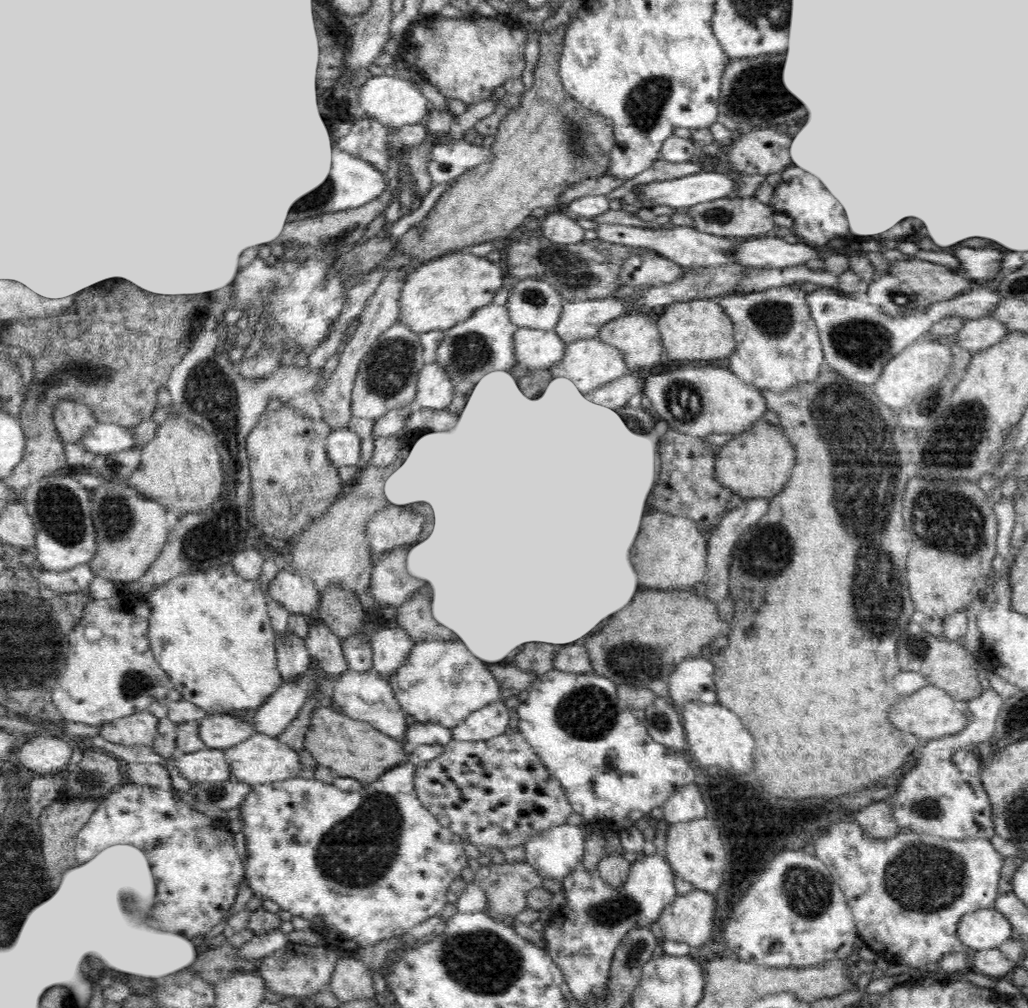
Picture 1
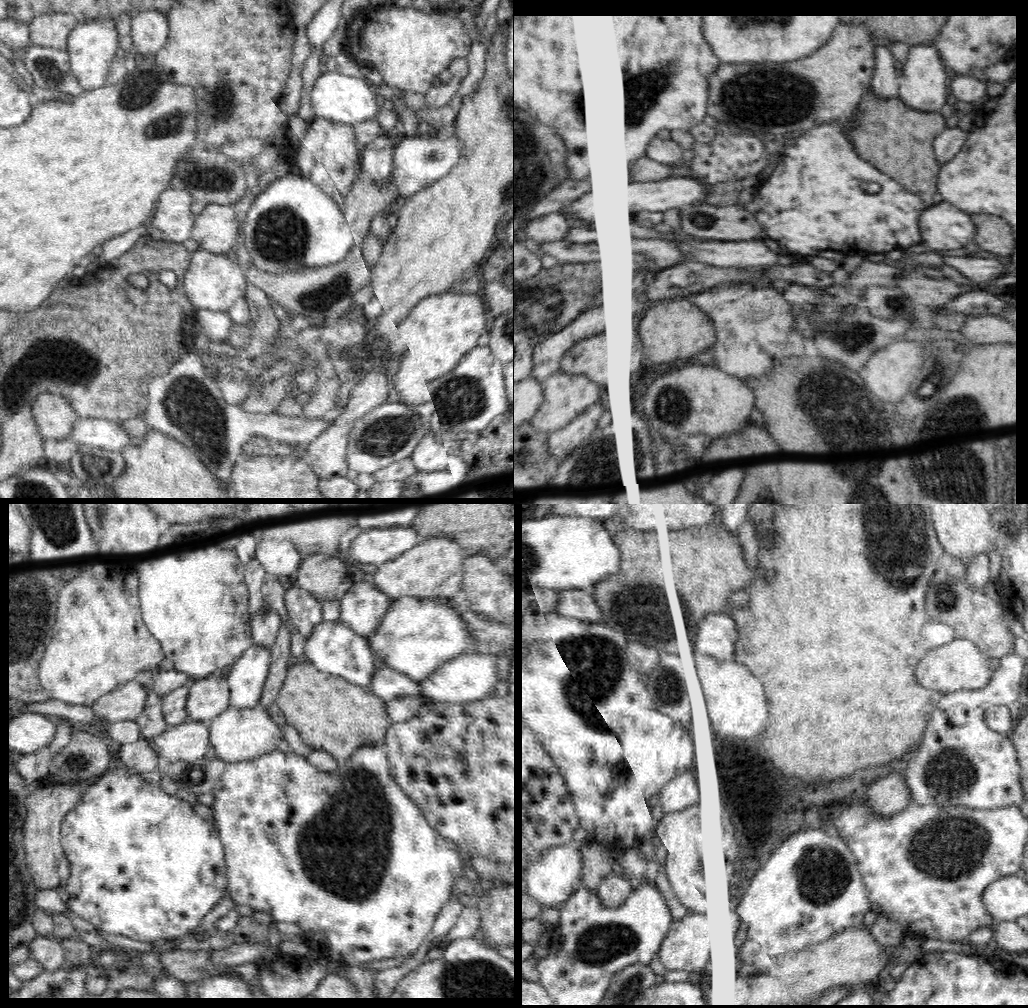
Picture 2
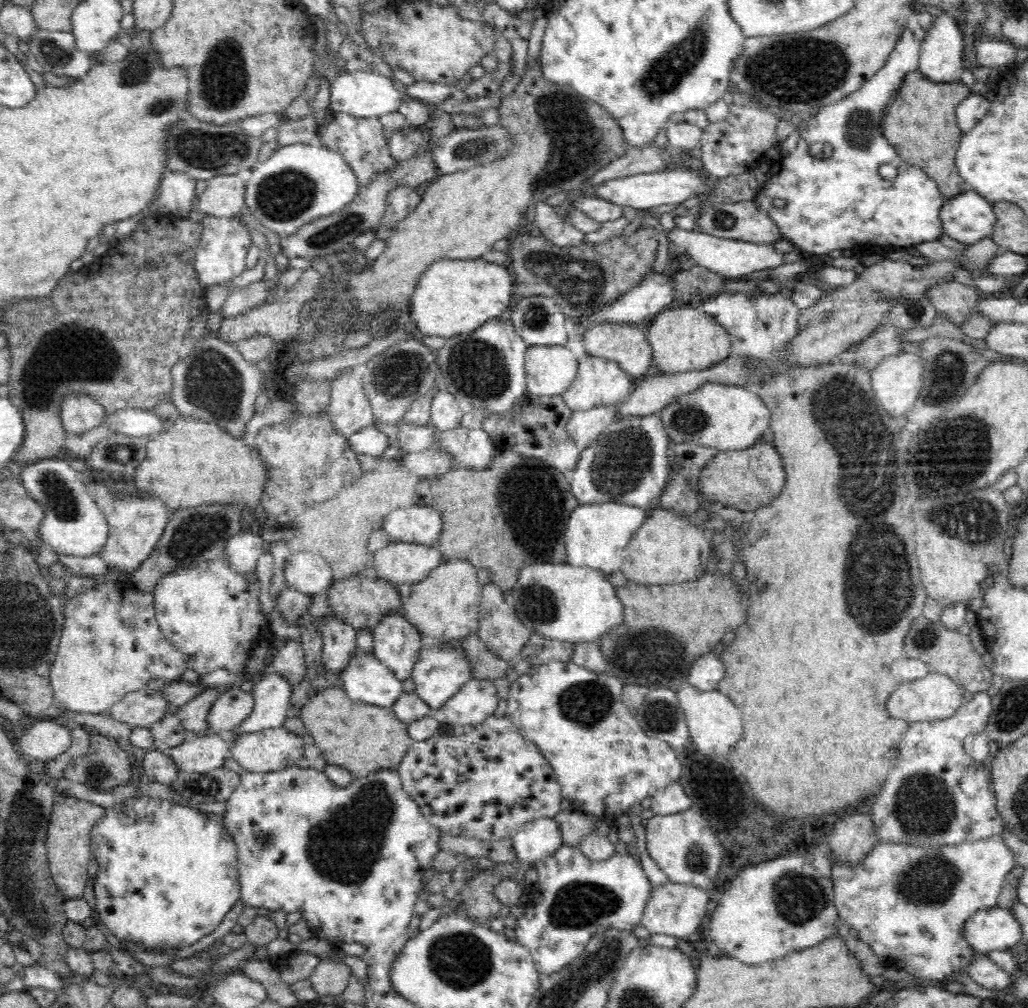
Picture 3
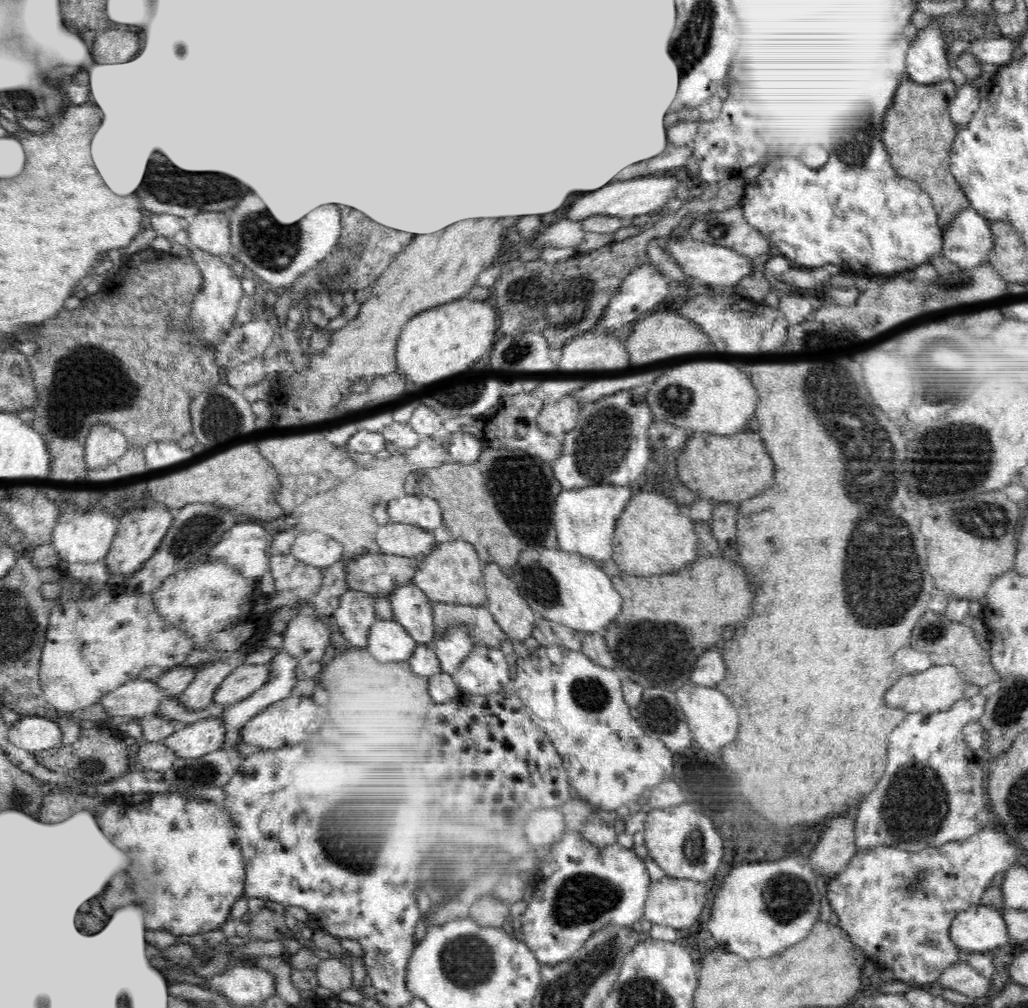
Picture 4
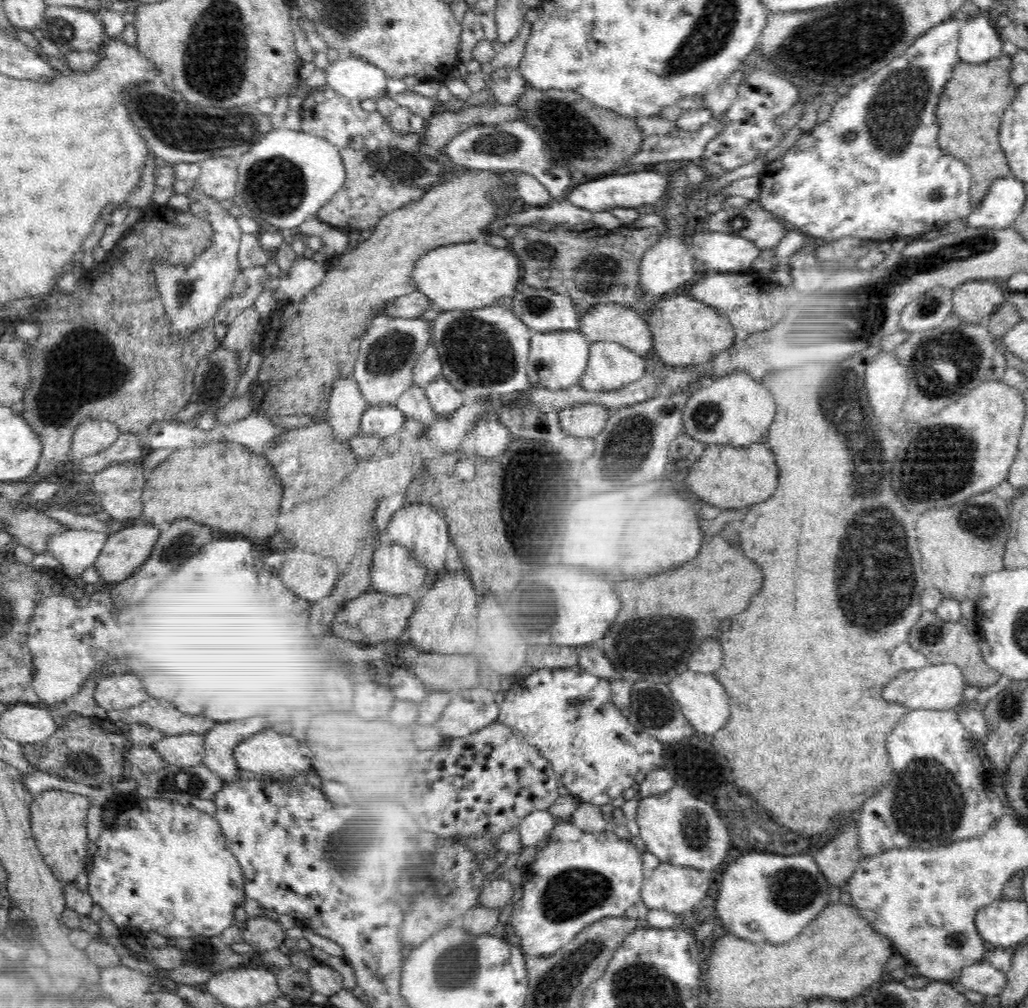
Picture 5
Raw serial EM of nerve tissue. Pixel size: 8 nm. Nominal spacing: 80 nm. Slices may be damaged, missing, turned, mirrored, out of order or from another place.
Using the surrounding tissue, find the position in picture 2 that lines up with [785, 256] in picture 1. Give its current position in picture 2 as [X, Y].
[769, 259]

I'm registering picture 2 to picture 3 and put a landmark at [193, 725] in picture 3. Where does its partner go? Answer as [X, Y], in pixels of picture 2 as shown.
[177, 711]

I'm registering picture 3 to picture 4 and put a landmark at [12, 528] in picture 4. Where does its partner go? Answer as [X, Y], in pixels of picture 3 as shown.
[11, 525]

